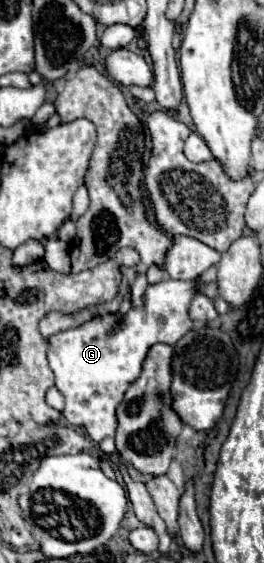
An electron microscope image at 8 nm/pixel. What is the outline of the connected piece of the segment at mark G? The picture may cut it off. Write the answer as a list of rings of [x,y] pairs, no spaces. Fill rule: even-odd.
[[[164,278],[150,284],[144,292],[144,304],[132,306],[124,316],[114,312],[94,316],[76,328],[48,336],[46,356],[56,376],[56,388],[66,400],[66,408],[62,410],[64,418],[72,426],[84,426],[94,442],[102,442],[108,436],[114,438],[118,428],[116,408],[128,386],[140,376],[150,346],[158,342],[176,346],[176,342],[192,330],[188,308],[198,292],[214,300],[218,296],[218,286],[216,282],[198,284],[198,280],[182,282]]]

